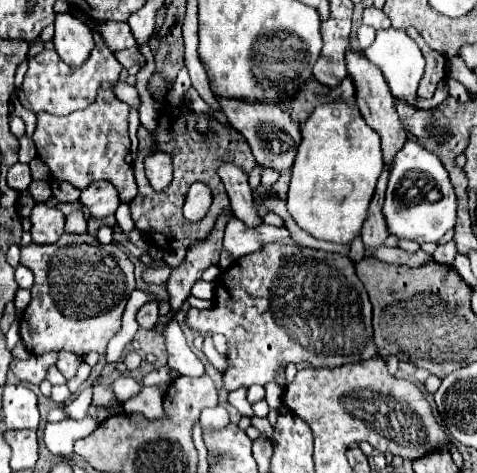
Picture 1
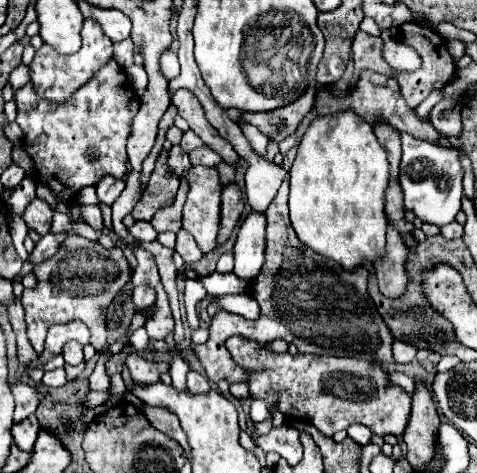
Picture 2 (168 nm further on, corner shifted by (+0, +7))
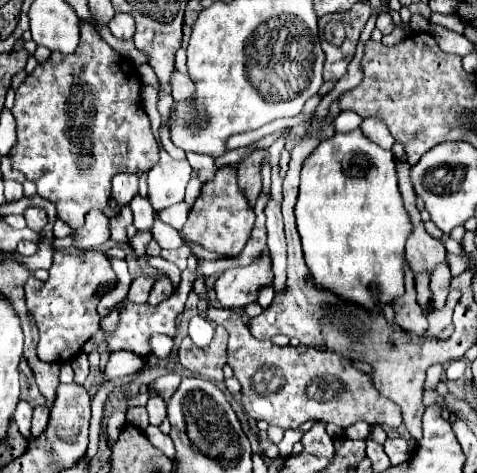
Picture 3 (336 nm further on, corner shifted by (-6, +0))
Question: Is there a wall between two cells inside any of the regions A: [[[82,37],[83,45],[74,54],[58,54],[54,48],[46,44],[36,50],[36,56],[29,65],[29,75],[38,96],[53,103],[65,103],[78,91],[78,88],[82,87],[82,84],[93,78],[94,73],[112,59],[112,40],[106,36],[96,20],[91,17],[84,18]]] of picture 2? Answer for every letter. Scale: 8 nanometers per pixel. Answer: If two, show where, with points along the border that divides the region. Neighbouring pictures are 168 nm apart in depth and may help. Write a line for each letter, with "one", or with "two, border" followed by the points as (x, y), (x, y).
A: one

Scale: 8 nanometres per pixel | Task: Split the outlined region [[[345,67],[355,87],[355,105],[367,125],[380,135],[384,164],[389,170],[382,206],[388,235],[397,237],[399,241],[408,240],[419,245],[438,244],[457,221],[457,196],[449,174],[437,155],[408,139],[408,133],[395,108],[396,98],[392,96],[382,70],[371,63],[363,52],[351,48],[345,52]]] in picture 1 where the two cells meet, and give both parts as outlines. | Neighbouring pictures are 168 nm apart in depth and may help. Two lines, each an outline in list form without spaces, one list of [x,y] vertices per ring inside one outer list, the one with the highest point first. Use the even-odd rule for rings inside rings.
[[[347,48],[345,52],[345,67],[355,87],[355,105],[358,107],[367,125],[380,135],[384,164],[387,170],[391,170],[394,156],[397,155],[397,151],[408,140],[408,133],[404,130],[395,108],[396,98],[392,96],[382,70],[379,70],[378,66],[371,63],[370,59],[367,59],[360,50],[354,51],[354,49]]]
[[[407,140],[394,156],[393,166],[385,189],[382,214],[389,236],[423,245],[437,243],[457,221],[457,196],[446,169],[438,156],[420,146],[414,140]]]

